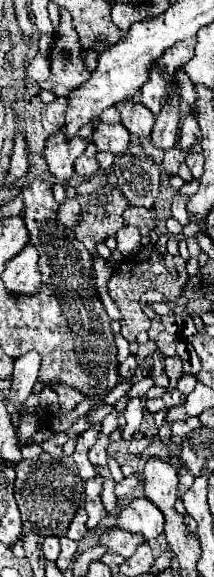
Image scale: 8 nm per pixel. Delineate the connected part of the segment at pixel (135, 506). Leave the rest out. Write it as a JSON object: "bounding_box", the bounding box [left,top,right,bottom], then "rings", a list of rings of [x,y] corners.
{"bounding_box":[115,498,165,540],"rings":[[[135,498],[115,514],[115,524],[121,530],[141,534],[145,540],[153,540],[163,532],[165,516],[147,498]]]}

